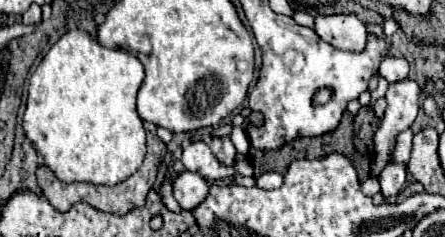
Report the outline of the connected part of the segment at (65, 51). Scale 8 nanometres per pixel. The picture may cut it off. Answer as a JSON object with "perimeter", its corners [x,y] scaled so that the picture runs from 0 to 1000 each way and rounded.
{"perimeter":[[[155,127],[115,194],[65,338],[52,549],[133,759],[254,785],[285,759],[317,700],[326,667],[326,549],[308,481],[303,414],[321,329],[326,287],[299,219],[236,203],[218,177],[213,143],[191,127]]]}

